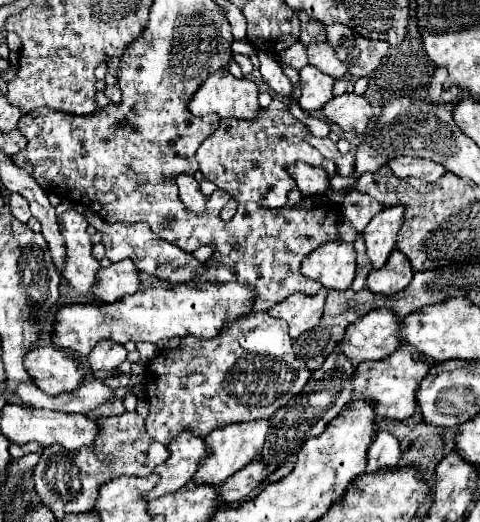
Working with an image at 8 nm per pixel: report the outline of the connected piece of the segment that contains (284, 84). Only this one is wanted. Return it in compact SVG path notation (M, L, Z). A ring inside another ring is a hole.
M257 53L259 61L261 61L261 75L263 79L269 83L269 87L273 89L273 93L277 93L279 97L289 97L291 95L291 81L289 77L283 73L281 65L269 55L269 53Z

